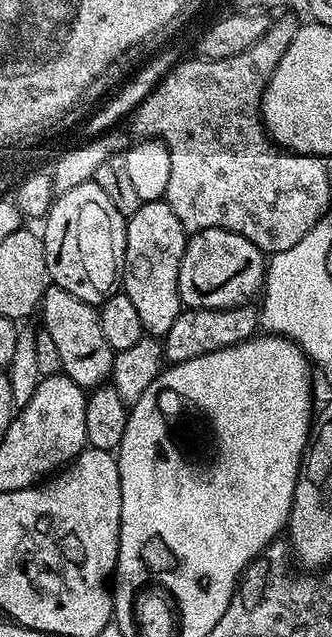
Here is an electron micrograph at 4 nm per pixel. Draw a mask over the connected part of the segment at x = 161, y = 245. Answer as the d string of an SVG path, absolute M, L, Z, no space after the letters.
M165 200L145 202L139 205L137 212L133 212L127 223L127 247L123 257L123 273L121 275L121 290L129 296L137 316L141 316L141 324L148 335L162 336L173 328L173 320L177 320L181 303L179 300L179 269L181 256L185 252L189 234L183 229L181 220L173 212L173 208Z

